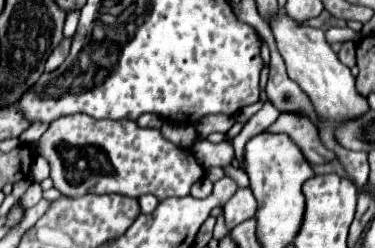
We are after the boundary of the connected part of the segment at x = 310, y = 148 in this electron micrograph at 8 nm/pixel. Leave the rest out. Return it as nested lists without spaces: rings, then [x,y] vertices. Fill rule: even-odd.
[[[280,114],[280,118],[268,126],[266,132],[288,134],[300,146],[310,164],[326,164],[336,160],[336,154],[332,154],[332,150],[322,144],[316,126],[308,118],[302,118],[298,114]]]

